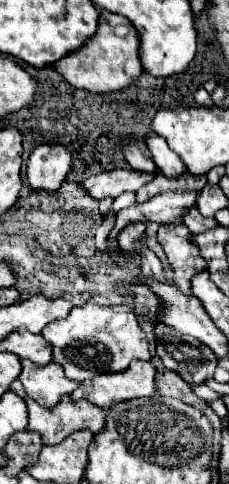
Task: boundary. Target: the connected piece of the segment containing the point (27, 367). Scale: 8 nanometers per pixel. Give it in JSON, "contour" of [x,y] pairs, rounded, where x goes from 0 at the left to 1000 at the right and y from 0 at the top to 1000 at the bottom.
{"contour":[[[122,742],[96,746],[96,771],[79,787],[105,795],[122,820],[140,820],[192,841],[245,837],[271,816],[297,816],[341,800],[341,787],[288,783],[271,754],[210,750],[175,758]]]}

